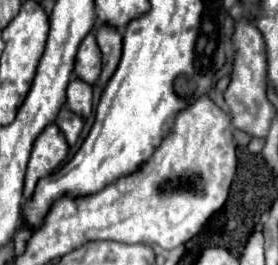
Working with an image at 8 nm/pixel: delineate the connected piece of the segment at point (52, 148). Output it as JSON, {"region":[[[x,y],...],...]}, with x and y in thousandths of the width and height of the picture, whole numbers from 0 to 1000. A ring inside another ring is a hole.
{"region":[[[176,468],[119,543],[90,657],[90,747],[112,747],[133,679],[183,657],[241,596],[241,574],[248,551],[234,506],[212,491],[205,468]]]}

